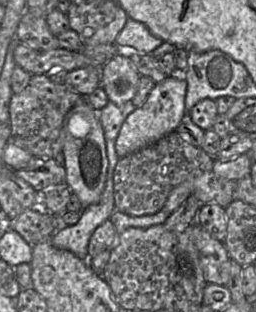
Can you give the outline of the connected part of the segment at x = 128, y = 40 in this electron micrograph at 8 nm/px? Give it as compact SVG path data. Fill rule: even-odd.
M128 17L126 24L120 31L114 43L135 48L138 54L150 54L158 60L162 55L170 53L170 50L158 51L158 47L164 41L151 34L149 29L141 22Z

